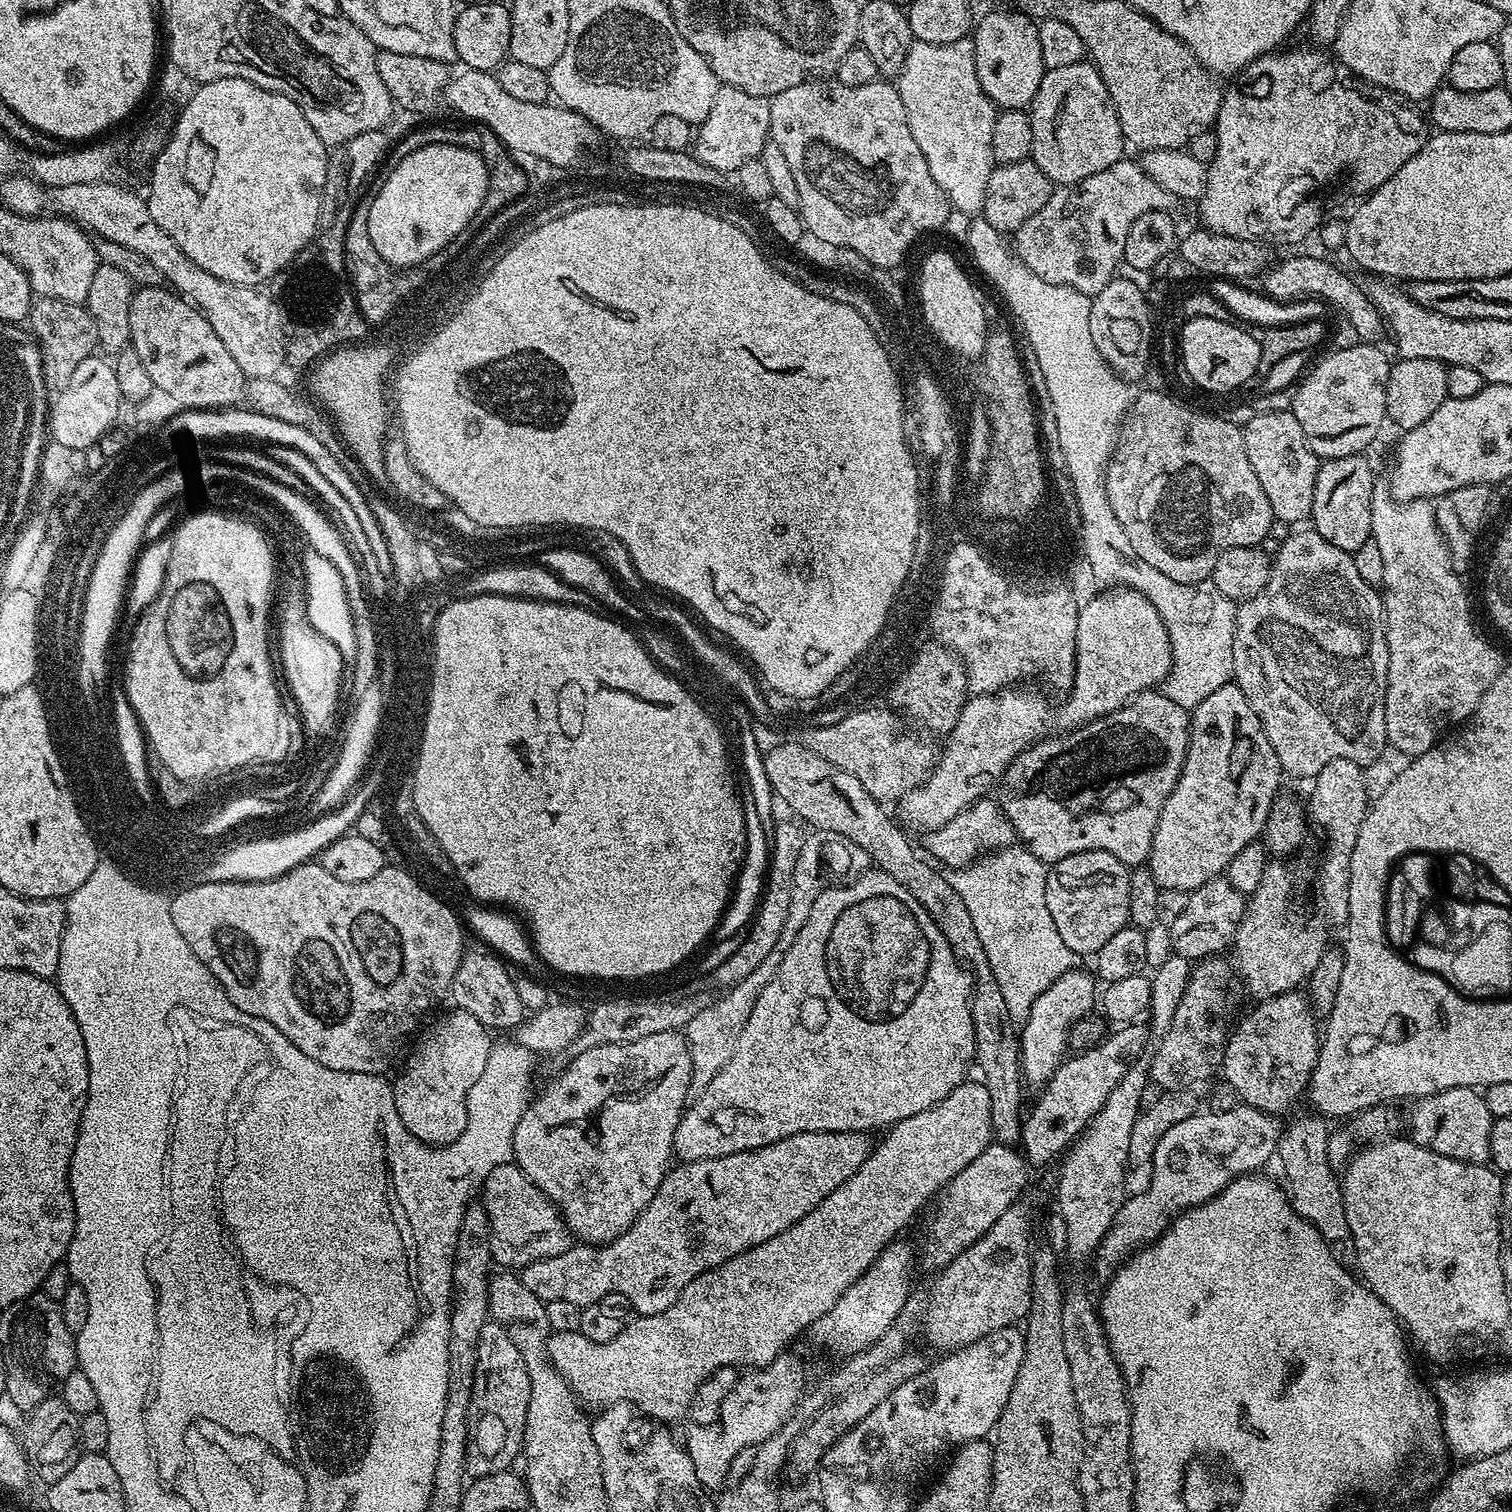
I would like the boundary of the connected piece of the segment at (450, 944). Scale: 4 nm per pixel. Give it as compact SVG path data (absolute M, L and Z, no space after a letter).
M309 862L299 864L273 880L227 880L222 882L218 892L212 890L212 900L198 900L198 916L180 916L184 910L178 910L178 934L186 938L190 950L194 950L210 974L218 978L230 1002L234 1002L238 1010L273 1024L278 1031L286 1034L286 1038L290 1038L290 1042L294 1042L294 1046L298 1046L298 1050L302 1050L302 1054L314 1058L314 1062L322 1062L322 1066L330 1066L330 1070L384 1074L391 1066L400 1043L415 1030L420 1016L426 1015L435 1006L436 1000L449 995L458 962L466 951L461 917L459 920L450 905L443 904L437 893L429 891L415 875L411 875L413 873L407 867L386 866L374 878L367 878L366 882L341 882L339 878L334 878L334 874L326 874L319 862Z

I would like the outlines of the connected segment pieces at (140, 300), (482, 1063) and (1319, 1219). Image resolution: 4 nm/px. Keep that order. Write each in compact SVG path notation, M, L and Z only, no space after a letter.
M164 286L137 287L132 294L128 321L131 351L136 351L135 359L146 366L157 393L165 392L185 409L225 409L245 399L245 374L211 329L204 313L184 296Z
M452 1010L452 1013L413 1050L408 1056L408 1061L404 1064L404 1069L400 1072L400 1077L392 1084L394 1094L394 1106L410 1134L418 1138L423 1144L433 1146L446 1146L466 1130L466 1118L468 1117L468 1107L466 1098L470 1094L470 1086L482 1078L482 1070L486 1070L486 1062L490 1058L490 1050L494 1043L490 1038L489 1029L485 1028L474 1014Z
M1323 1115L1300 1116L1288 1125L1283 1125L1276 1141L1276 1156L1280 1168L1288 1179L1286 1191L1295 1209L1304 1220L1309 1220L1322 1234L1324 1240L1329 1238L1352 1238L1350 1226L1346 1222L1344 1189L1341 1177L1335 1172L1334 1161L1328 1150L1330 1139L1329 1121Z

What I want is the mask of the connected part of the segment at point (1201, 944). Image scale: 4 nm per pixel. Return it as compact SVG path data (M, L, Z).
M1215 876L1210 882L1202 882L1194 891L1187 893L1184 909L1170 921L1172 934L1172 951L1177 956L1189 962L1199 962L1215 957L1224 947L1231 945L1236 939L1236 931L1244 917L1244 906L1246 903L1245 893L1234 890L1231 880L1224 876Z

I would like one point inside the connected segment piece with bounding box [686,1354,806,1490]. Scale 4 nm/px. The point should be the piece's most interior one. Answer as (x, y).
(755, 1411)

